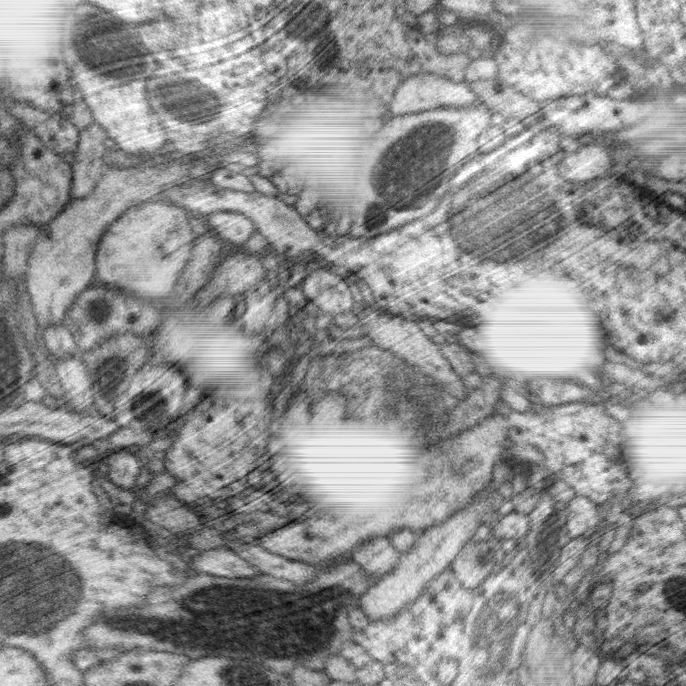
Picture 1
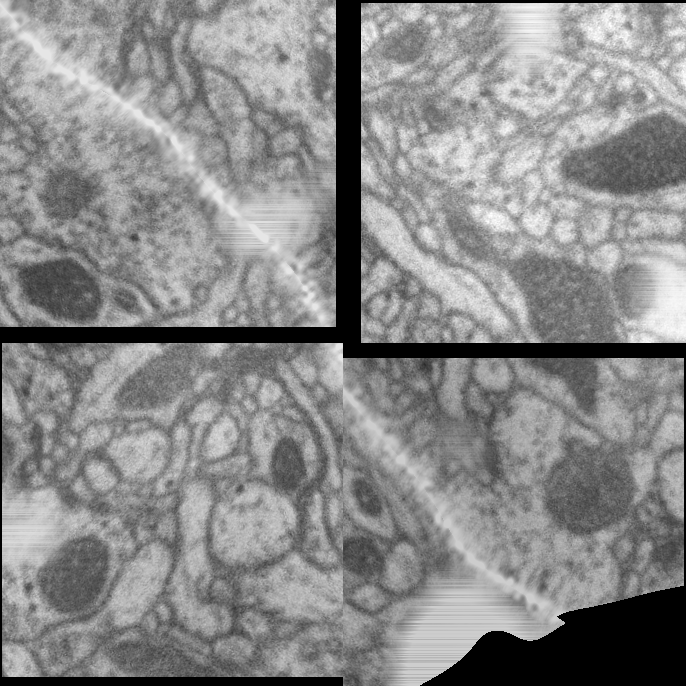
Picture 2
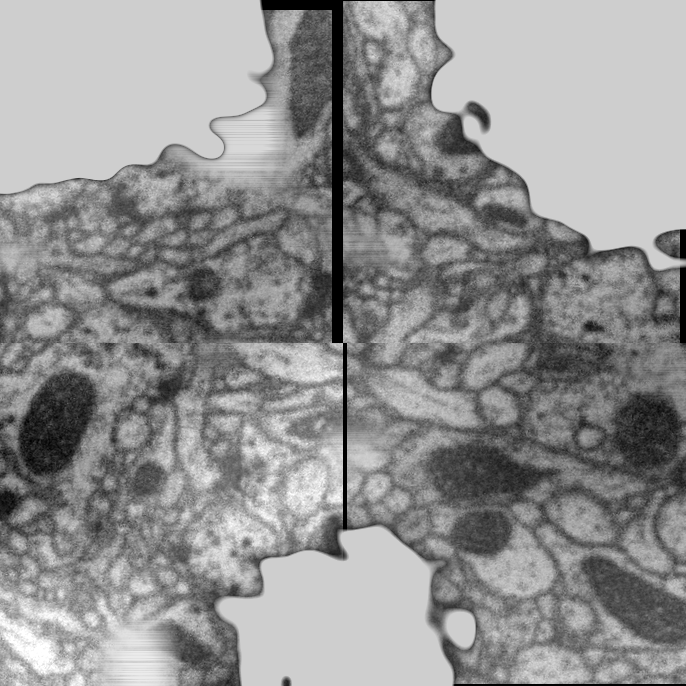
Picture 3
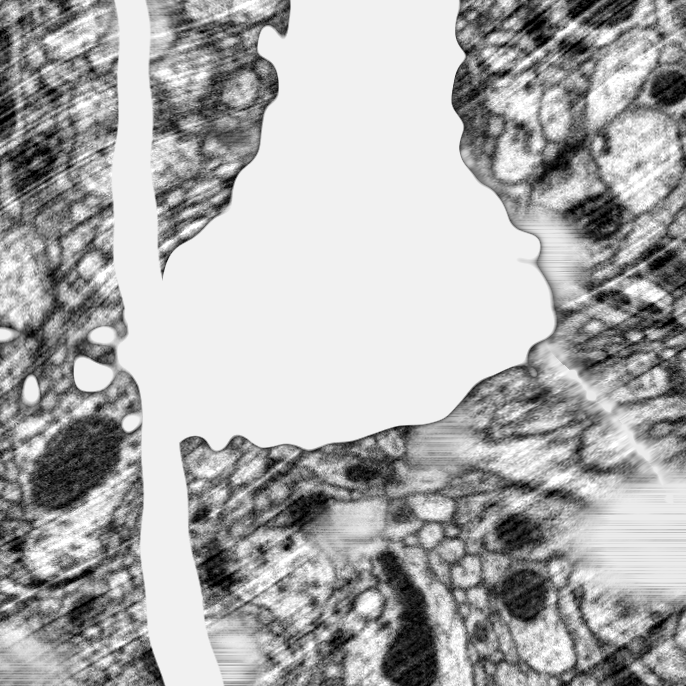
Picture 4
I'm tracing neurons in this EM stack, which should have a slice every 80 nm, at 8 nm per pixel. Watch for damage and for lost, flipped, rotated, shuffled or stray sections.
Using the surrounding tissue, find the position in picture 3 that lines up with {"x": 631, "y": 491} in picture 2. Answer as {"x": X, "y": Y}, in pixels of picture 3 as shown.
{"x": 666, "y": 468}

